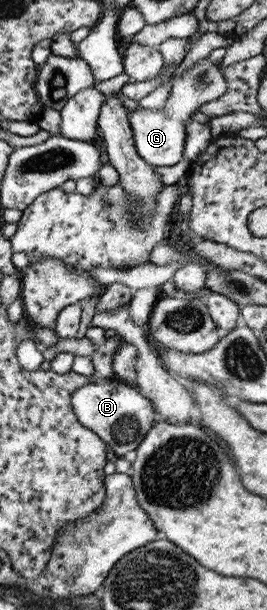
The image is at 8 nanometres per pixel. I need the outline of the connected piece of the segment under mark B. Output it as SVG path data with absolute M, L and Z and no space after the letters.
M119 379L85 383L72 392L70 407L78 422L103 440L106 448L112 450L117 457L136 449L152 423L157 422L152 403L135 386Z

